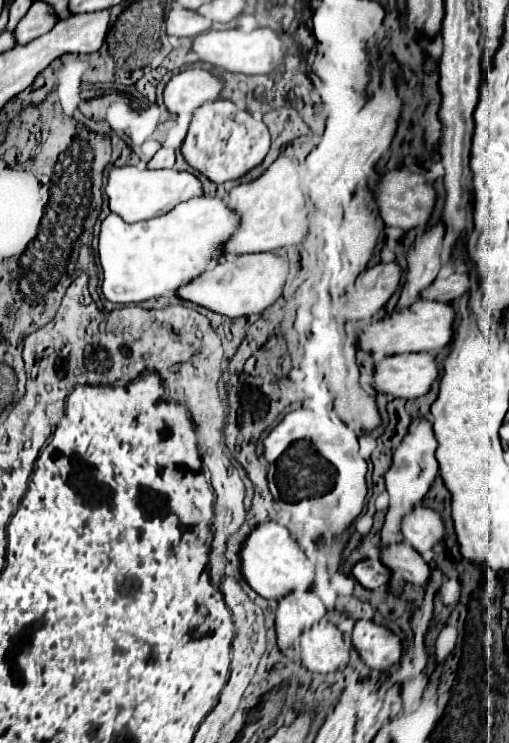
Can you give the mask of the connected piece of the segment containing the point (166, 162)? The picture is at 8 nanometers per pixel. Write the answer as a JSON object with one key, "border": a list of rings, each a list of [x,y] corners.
{"border":[[[160,148],[148,162],[148,168],[174,168],[174,164],[176,164],[174,148]]]}

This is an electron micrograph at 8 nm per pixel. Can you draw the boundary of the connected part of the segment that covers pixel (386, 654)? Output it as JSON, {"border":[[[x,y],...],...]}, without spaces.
{"border":[[[364,620],[354,626],[352,644],[356,646],[366,666],[378,672],[390,672],[402,658],[400,638],[372,620]]]}

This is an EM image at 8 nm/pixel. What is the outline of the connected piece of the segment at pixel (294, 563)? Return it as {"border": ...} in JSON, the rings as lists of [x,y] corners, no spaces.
{"border":[[[270,522],[260,524],[244,542],[240,558],[246,582],[266,600],[280,600],[284,598],[284,594],[310,590],[314,586],[316,562],[306,556],[306,552],[298,546],[296,538],[292,538],[286,526],[270,526]]]}

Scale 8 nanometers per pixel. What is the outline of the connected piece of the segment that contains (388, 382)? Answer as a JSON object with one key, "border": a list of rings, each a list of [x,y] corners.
{"border":[[[396,354],[376,362],[372,388],[396,398],[420,398],[428,394],[440,374],[434,354]]]}

